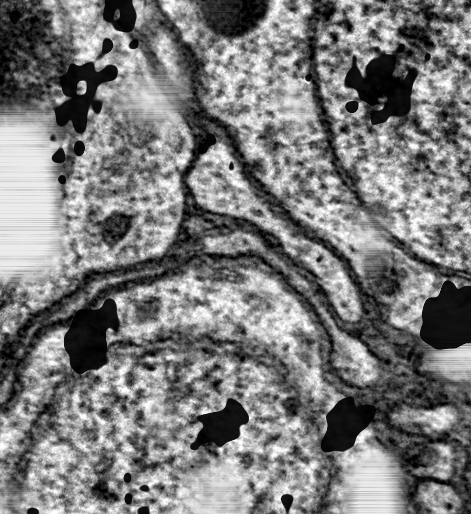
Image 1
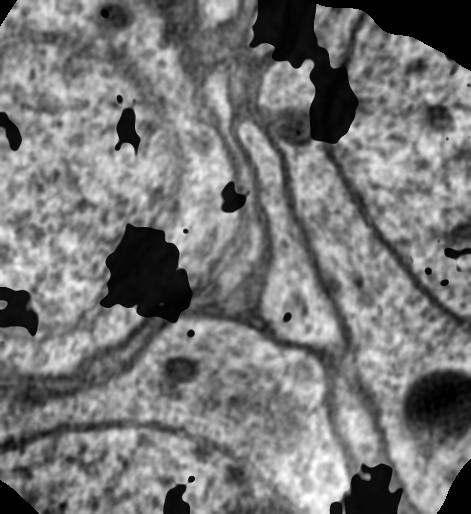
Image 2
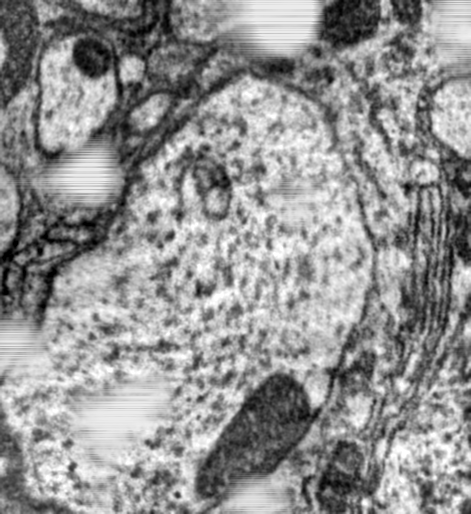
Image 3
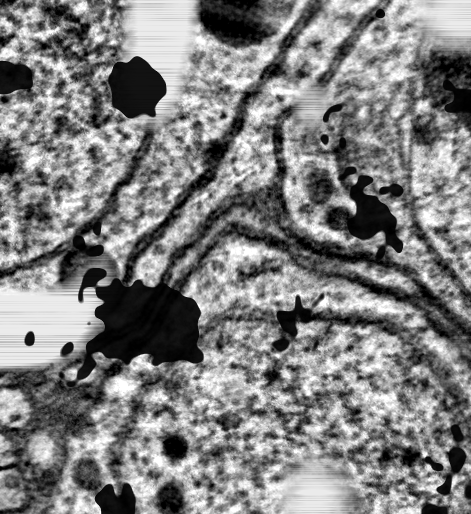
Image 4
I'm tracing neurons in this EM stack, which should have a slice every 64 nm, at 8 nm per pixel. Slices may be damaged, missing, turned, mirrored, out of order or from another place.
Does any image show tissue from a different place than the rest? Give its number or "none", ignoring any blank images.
3

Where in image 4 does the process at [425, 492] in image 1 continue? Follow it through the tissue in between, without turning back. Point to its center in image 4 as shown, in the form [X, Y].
[4, 489]

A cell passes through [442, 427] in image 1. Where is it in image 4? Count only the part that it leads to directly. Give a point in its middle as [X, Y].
[8, 407]

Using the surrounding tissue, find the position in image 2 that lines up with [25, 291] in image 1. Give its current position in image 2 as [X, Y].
[86, 412]

